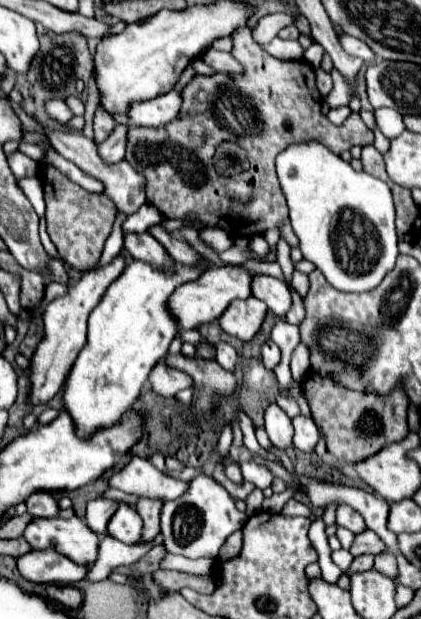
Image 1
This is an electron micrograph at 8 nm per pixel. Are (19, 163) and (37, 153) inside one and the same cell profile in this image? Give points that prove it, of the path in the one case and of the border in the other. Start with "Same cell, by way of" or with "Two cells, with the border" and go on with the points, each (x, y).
Two cells, with the border (18, 149), (21, 152), (23, 152), (23, 154), (26, 154), (27, 156), (29, 156), (29, 158), (33, 158), (35, 162), (39, 163)

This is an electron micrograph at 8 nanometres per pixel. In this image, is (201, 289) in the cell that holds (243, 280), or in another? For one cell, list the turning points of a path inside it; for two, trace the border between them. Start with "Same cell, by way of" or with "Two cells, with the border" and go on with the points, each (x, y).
Same cell, by way of (223, 284)

